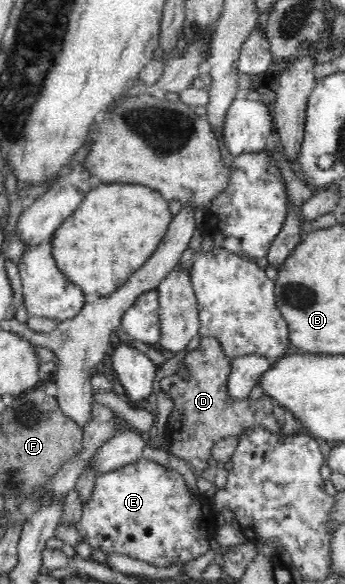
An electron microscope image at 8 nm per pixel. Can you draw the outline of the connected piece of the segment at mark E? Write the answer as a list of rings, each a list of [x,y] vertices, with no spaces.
[[[139,457],[133,464],[97,478],[94,492],[88,502],[83,504],[81,518],[75,527],[82,540],[93,550],[100,550],[106,556],[124,554],[154,566],[174,566],[186,564],[209,551],[218,528],[216,516],[217,512],[211,508],[211,501],[203,495],[190,492],[182,476],[167,466],[162,458]]]

